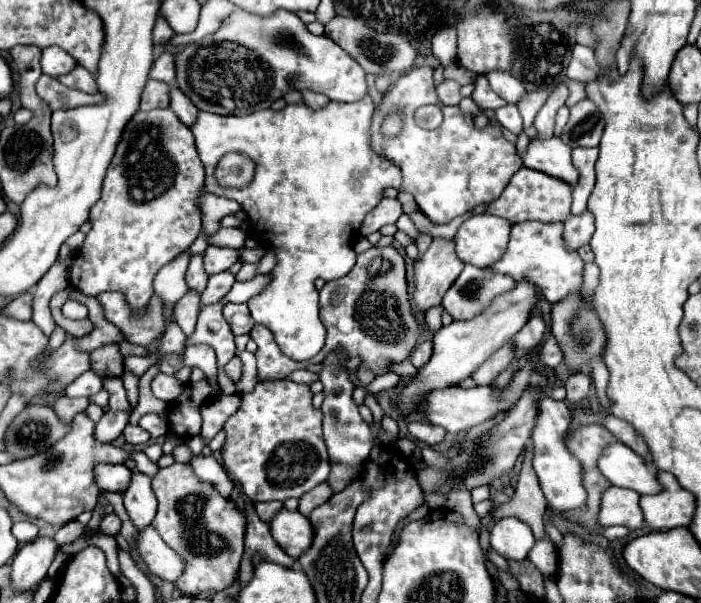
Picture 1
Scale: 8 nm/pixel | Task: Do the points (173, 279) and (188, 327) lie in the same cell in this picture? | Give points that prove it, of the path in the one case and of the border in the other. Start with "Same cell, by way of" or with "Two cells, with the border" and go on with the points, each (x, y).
Two cells, with the border (171, 311), (174, 309), (175, 304), (190, 289)

